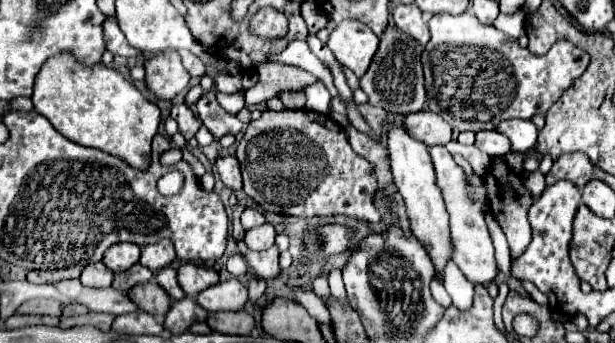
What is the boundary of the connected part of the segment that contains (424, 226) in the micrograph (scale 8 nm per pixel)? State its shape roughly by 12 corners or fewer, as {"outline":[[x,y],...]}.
{"outline":[[396,120],[392,176],[412,234],[438,272],[452,260],[428,146]]}

